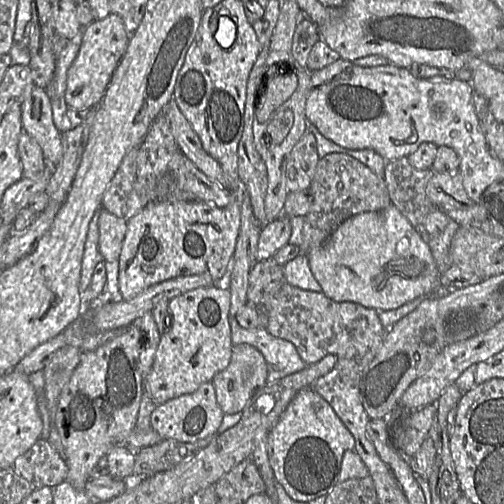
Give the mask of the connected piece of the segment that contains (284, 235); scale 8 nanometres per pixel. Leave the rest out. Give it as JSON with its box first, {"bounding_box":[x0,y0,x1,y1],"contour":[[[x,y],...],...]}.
{"bounding_box":[255,215,291,261],"contour":[[[281,215],[268,224],[263,224],[260,232],[255,261],[272,259],[274,254],[285,246],[291,235],[290,218]]]}

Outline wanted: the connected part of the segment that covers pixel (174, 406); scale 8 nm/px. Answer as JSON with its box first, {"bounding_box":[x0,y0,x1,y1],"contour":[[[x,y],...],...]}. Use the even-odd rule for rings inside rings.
{"bounding_box":[150,382,224,443],"contour":[[[206,382],[191,394],[181,395],[157,405],[151,413],[150,427],[163,440],[192,443],[209,436],[215,436],[223,417],[224,412],[217,403],[215,388],[212,382]]]}

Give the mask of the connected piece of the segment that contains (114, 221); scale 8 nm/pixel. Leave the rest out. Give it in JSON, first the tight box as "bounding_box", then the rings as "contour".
{"bounding_box":[98,207,127,262],"contour":[[[101,207],[98,230],[98,249],[103,260],[105,262],[117,260],[127,231],[127,221]]]}

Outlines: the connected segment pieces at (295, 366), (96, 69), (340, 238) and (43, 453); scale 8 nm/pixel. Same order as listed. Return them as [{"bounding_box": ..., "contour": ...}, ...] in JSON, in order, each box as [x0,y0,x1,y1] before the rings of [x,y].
[{"bounding_box":[229,315,307,385],"contour":[[[229,315],[232,345],[249,344],[264,357],[267,364],[266,385],[303,370],[307,364],[291,342],[272,336],[266,328],[244,329],[236,316]]]},{"bounding_box":[65,13,130,109],"contour":[[[110,13],[101,20],[94,20],[83,28],[78,54],[67,72],[65,101],[69,108],[89,109],[100,103],[115,69],[126,52],[130,35],[122,18],[115,13]]]},{"bounding_box":[307,204,441,311],"contour":[[[392,204],[373,212],[364,212],[345,220],[318,248],[307,255],[311,272],[328,298],[336,302],[354,302],[376,311],[395,309],[419,296],[432,296],[441,288],[441,274],[428,244],[417,228]]]},{"bounding_box":[12,439,67,489],"contour":[[[38,439],[12,466],[34,489],[50,488],[66,481],[67,464],[45,439]]]}]

